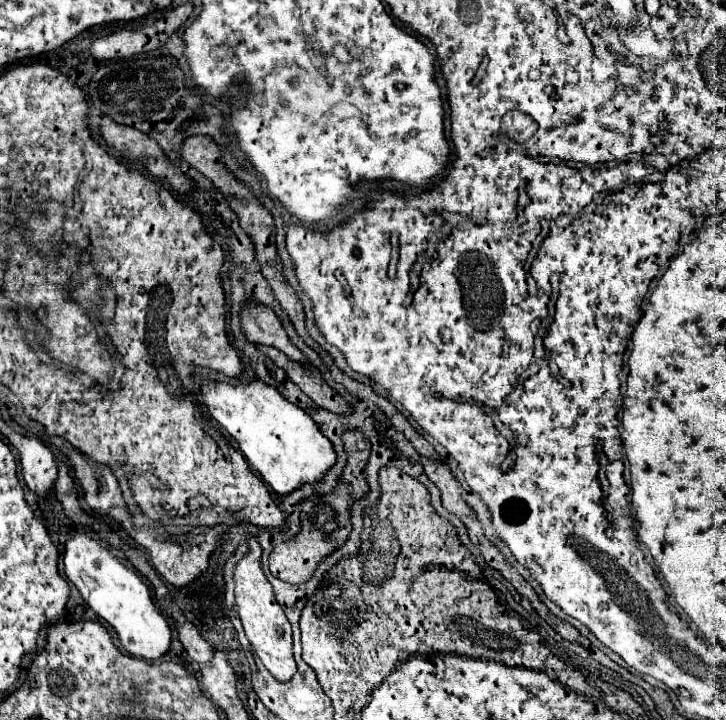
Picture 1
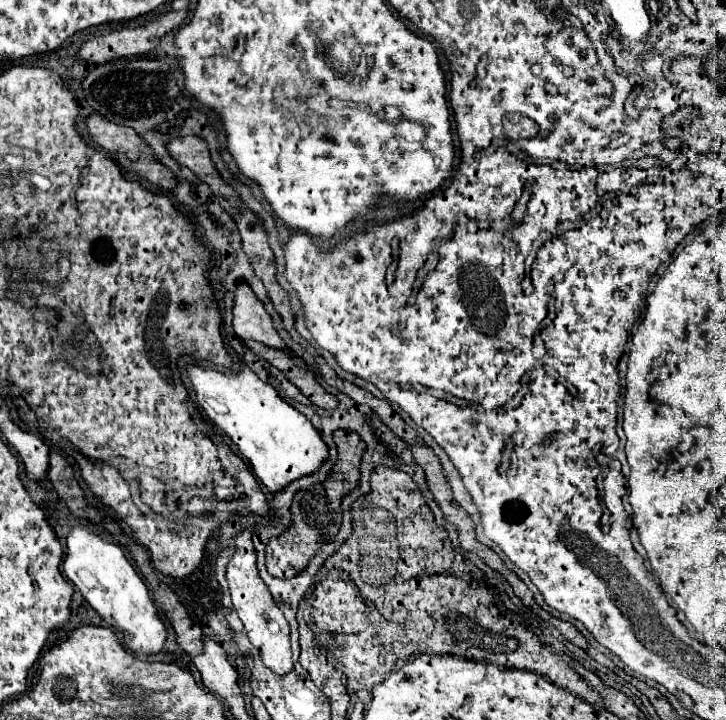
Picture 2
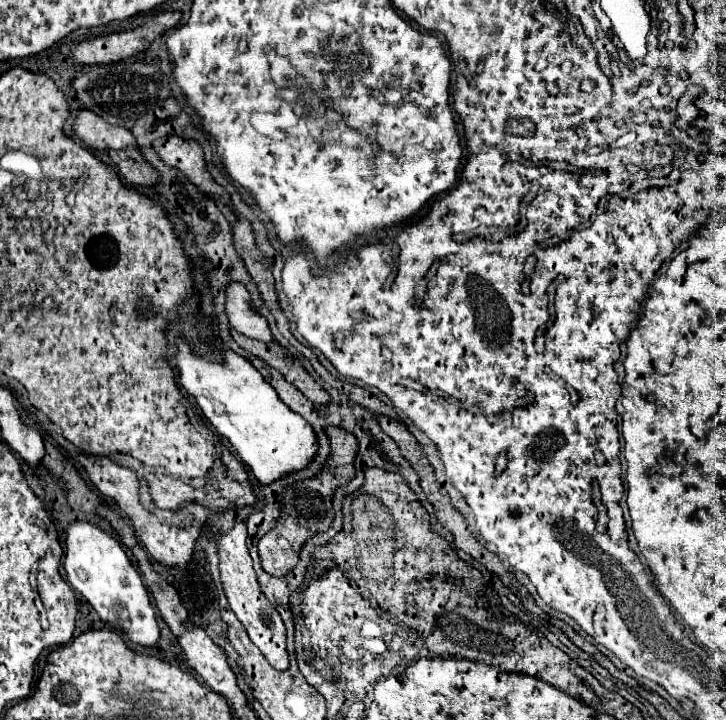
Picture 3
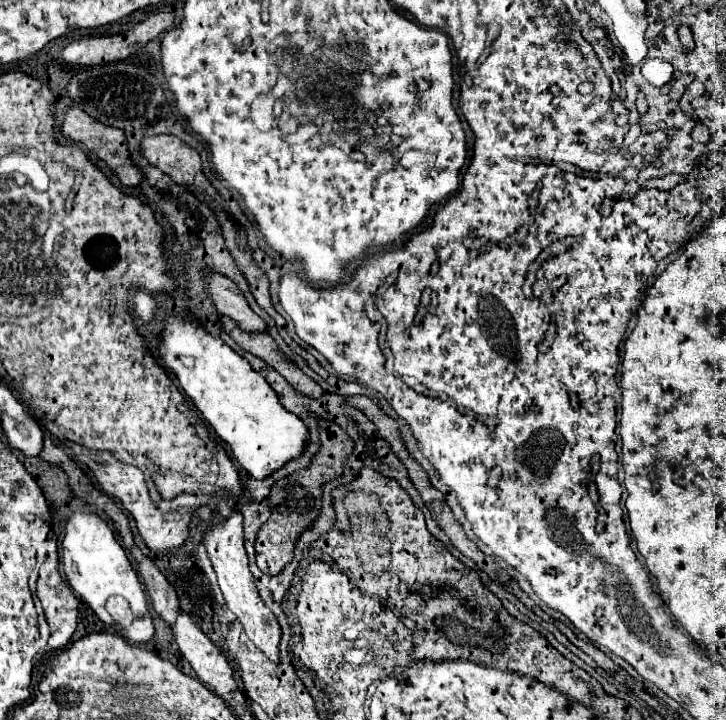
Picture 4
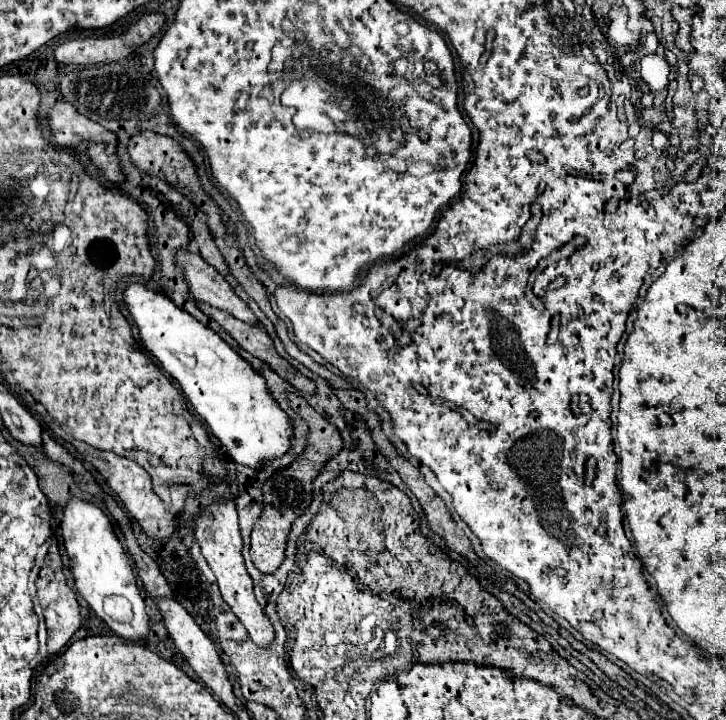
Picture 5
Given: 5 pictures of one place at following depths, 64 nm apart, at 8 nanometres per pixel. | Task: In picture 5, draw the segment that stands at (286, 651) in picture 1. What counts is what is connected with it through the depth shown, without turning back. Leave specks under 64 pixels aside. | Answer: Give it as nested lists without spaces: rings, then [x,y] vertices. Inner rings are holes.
[[[234,500],[212,502],[206,508],[202,508],[202,512],[194,518],[194,536],[196,536],[196,542],[200,544],[202,556],[206,558],[210,570],[214,572],[214,576],[218,580],[224,602],[240,618],[240,622],[248,630],[252,642],[258,646],[268,646],[274,638],[274,630],[272,630],[270,620],[264,616],[260,604],[256,602],[254,594],[252,594],[252,578],[246,572],[244,558],[242,558],[242,538],[240,538],[240,526],[238,526],[238,514],[234,508]]]

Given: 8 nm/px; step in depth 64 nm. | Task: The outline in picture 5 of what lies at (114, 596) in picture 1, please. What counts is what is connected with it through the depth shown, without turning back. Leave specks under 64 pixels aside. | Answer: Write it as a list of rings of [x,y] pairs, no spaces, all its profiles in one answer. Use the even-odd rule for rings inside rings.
[[[68,494],[68,502],[64,506],[64,518],[62,518],[62,538],[64,538],[64,548],[68,556],[68,566],[74,574],[74,584],[82,598],[90,604],[90,608],[122,638],[126,640],[136,640],[148,634],[148,614],[144,610],[144,600],[138,592],[136,586],[136,576],[128,564],[128,558],[122,550],[122,544],[118,542],[114,528],[108,520],[108,516],[100,510],[98,504],[86,502],[76,494]],[[110,594],[120,594],[132,604],[134,618],[128,624],[114,622],[110,616],[104,614],[102,602]]]

